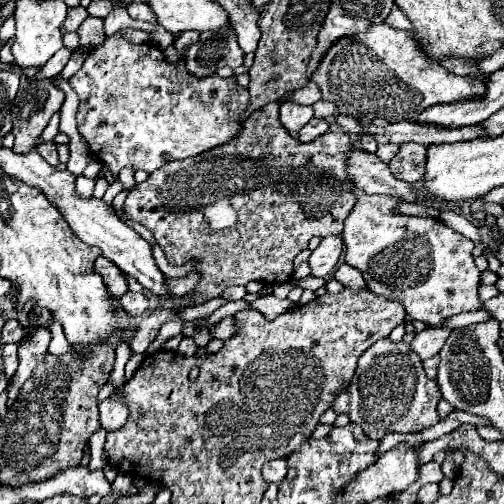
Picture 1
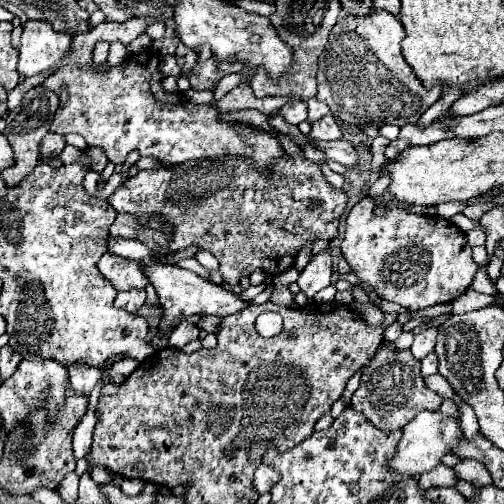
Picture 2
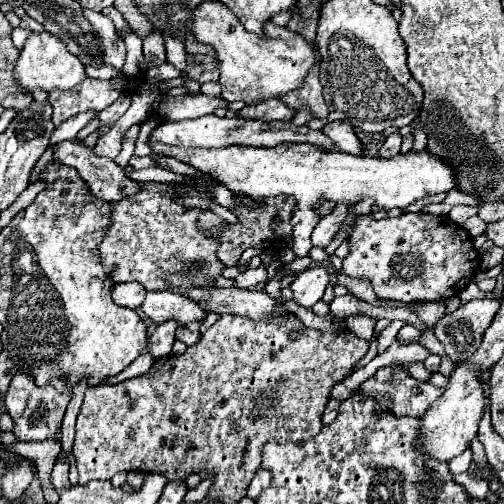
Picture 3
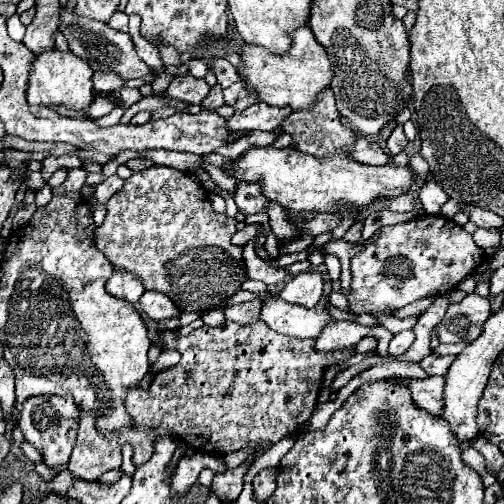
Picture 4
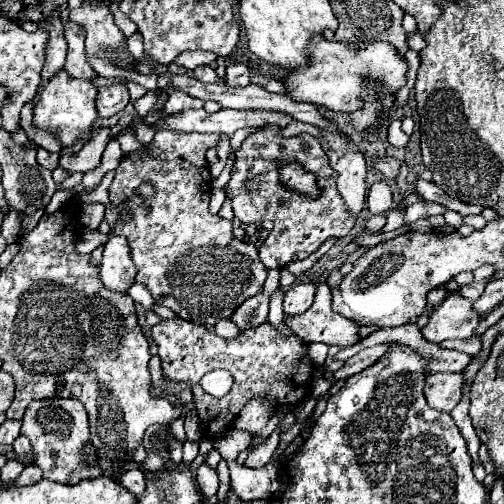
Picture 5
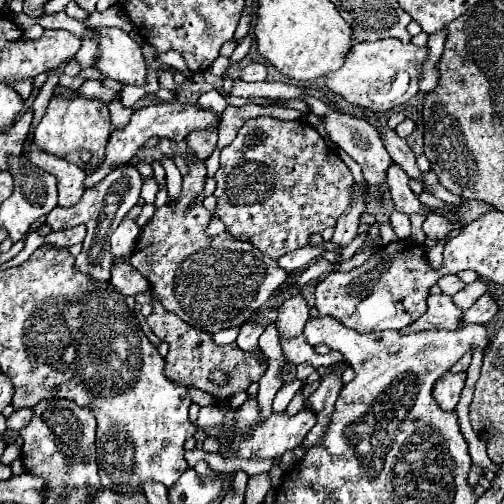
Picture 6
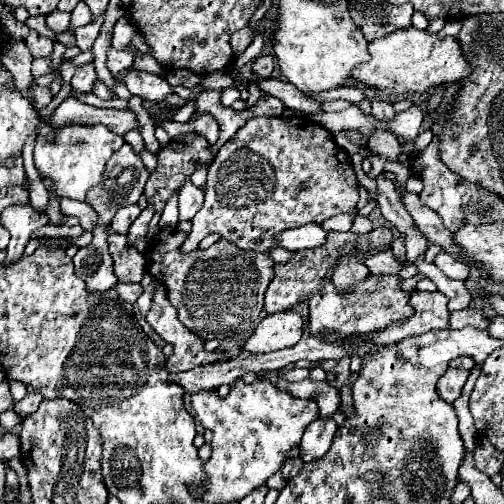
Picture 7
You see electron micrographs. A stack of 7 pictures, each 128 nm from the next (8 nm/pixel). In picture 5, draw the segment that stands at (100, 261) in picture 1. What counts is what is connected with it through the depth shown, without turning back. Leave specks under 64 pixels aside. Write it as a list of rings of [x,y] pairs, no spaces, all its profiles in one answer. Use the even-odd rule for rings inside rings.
[[[156,132],[156,138],[142,150],[126,154],[118,168],[114,170],[114,182],[110,186],[110,200],[114,206],[122,206],[126,198],[138,192],[138,184],[152,182],[156,186],[154,198],[146,198],[140,208],[132,208],[132,218],[122,224],[116,222],[112,234],[122,234],[128,238],[134,266],[138,268],[136,280],[144,284],[152,298],[176,312],[182,320],[204,324],[208,328],[216,326],[220,320],[232,320],[234,310],[250,296],[264,290],[268,278],[268,268],[258,256],[258,248],[250,242],[240,242],[234,238],[232,222],[220,220],[208,212],[210,202],[210,172],[206,162],[206,150],[216,146],[220,136],[216,134],[178,134],[178,132]]]

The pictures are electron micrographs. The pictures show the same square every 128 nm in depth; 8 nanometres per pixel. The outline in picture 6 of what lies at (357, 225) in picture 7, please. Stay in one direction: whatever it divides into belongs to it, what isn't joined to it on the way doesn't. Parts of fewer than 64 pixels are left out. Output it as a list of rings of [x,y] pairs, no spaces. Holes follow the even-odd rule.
[[[358,234],[354,240],[344,249],[342,252],[342,259],[348,260],[352,258],[362,246],[364,246],[364,242],[366,242],[366,238],[368,238],[368,234]]]

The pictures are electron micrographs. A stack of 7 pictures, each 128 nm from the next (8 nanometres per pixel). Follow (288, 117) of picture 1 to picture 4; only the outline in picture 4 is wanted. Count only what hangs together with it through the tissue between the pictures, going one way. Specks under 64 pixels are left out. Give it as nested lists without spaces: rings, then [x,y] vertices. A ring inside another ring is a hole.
[[[254,104],[246,110],[236,110],[234,116],[226,118],[226,128],[230,132],[242,132],[242,130],[266,130],[272,132],[278,128],[288,116],[292,114],[292,108],[276,108],[268,104]]]

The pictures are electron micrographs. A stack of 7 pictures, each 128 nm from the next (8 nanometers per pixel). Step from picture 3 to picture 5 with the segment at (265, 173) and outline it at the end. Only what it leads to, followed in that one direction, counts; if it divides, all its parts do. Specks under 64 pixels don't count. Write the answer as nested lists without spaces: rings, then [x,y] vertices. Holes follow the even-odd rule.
[[[288,164],[280,170],[280,176],[284,180],[284,186],[296,190],[296,192],[304,192],[306,196],[316,198],[318,188],[316,188],[316,176],[312,176],[310,172],[304,172],[298,164]]]

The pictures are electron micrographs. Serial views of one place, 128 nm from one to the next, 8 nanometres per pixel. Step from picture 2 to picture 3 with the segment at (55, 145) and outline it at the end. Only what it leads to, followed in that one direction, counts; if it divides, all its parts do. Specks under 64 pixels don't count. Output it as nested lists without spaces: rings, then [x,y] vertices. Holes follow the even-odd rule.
[[[82,112],[82,114],[76,114],[76,116],[72,116],[70,120],[66,120],[66,122],[62,122],[56,130],[54,130],[54,134],[52,134],[52,138],[50,138],[50,146],[54,146],[54,142],[64,142],[64,140],[74,140],[76,138],[76,134],[92,120],[92,118],[96,118],[98,116],[98,112]]]

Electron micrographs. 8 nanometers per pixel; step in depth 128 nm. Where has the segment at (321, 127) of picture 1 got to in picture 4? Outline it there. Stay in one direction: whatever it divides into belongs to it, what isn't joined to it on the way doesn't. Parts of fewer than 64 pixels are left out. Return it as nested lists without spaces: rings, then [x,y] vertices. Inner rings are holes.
[[[356,138],[352,156],[360,164],[368,164],[368,166],[384,166],[392,162],[392,156],[388,156],[376,142],[370,142],[366,138]]]

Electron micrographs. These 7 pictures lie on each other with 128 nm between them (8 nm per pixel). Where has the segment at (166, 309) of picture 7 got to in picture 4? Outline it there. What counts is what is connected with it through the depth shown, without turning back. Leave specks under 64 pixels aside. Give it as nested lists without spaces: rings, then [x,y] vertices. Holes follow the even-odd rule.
[[[226,320],[218,328],[202,326],[186,336],[178,336],[178,330],[164,330],[160,332],[160,346],[162,350],[178,350],[182,354],[182,360],[176,366],[158,372],[150,384],[150,390],[139,387],[130,389],[126,408],[130,416],[134,416],[136,420],[136,428],[132,428],[132,432],[112,434],[104,438],[94,426],[96,416],[86,414],[86,412],[80,414],[78,438],[76,438],[76,446],[72,450],[68,468],[82,480],[96,480],[104,472],[120,468],[124,444],[130,444],[134,448],[132,462],[136,466],[148,462],[148,456],[152,456],[152,440],[156,440],[156,434],[164,436],[164,432],[172,432],[172,436],[196,448],[198,452],[220,454],[220,456],[240,450],[248,444],[252,444],[256,450],[266,444],[276,444],[280,438],[294,434],[296,430],[300,432],[308,424],[308,418],[316,406],[324,370],[330,364],[344,362],[352,356],[352,348],[330,352],[330,354],[316,352],[312,338],[300,340],[294,336],[284,336],[272,330],[262,320],[252,326],[238,326]]]

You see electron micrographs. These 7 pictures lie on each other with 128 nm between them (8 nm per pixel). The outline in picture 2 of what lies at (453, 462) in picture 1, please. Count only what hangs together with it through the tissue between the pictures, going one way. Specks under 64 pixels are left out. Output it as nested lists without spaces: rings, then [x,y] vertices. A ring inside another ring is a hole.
[[[462,460],[458,466],[454,466],[454,472],[460,480],[470,482],[474,486],[492,486],[494,484],[488,468],[476,460]]]

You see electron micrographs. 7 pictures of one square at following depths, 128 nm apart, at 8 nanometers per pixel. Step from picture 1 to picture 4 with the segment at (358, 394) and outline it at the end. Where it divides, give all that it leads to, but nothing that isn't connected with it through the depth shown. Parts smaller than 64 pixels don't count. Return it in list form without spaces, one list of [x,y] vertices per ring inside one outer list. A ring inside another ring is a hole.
[[[428,376],[424,380],[402,380],[412,390],[416,404],[432,414],[444,410],[444,376]]]

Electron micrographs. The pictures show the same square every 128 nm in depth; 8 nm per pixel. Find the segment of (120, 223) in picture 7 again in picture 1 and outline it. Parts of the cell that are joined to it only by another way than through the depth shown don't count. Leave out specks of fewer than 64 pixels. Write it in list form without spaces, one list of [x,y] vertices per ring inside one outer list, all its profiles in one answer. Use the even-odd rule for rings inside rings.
[[[126,292],[124,296],[120,296],[120,304],[132,316],[138,316],[148,308],[148,300],[142,292]]]

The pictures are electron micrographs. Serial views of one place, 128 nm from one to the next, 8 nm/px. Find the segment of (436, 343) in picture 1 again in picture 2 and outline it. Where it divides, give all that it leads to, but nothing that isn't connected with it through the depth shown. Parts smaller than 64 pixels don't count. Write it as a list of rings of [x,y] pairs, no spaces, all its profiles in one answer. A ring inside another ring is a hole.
[[[430,328],[430,330],[424,330],[414,336],[414,344],[410,350],[412,350],[414,358],[422,360],[426,354],[430,354],[434,350],[434,344],[436,344],[436,330]]]

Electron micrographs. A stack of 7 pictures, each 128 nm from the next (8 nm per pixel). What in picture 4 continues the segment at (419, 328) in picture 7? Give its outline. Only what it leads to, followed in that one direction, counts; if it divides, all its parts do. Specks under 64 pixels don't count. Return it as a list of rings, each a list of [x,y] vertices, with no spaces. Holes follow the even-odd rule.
[[[476,292],[466,294],[462,302],[448,306],[442,322],[438,324],[438,340],[442,344],[476,340],[490,314],[488,298],[482,298]]]

